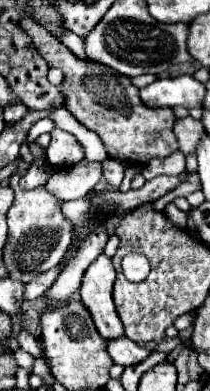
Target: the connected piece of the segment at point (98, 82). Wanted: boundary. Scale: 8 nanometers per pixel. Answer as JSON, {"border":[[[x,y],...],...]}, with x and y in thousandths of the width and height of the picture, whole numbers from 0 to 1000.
{"border":[[[110,43],[90,49],[90,69],[110,69],[110,79],[129,79],[129,90],[148,90],[148,105],[167,110],[186,141],[224,156],[224,166],[252,176],[290,176],[300,182],[300,212],[290,212],[290,238],[310,253],[310,279],[357,294],[357,304],[405,320],[414,330],[452,335],[500,381],[510,396],[538,407],[576,407],[576,412],[633,412],[633,417],[671,417],[700,422],[719,407],[738,402],[795,402],[814,396],[843,376],[833,376],[833,340],[824,340],[824,315],[833,315],[833,294],[824,279],[738,279],[738,274],[700,274],[671,253],[662,253],[662,228],[624,212],[624,202],[605,202],[595,192],[567,192],[557,182],[529,182],[529,171],[490,166],[490,161],[452,161],[433,151],[376,151],[367,141],[348,141],[281,100],[262,100],[186,54],[148,49],[148,43]]]}

